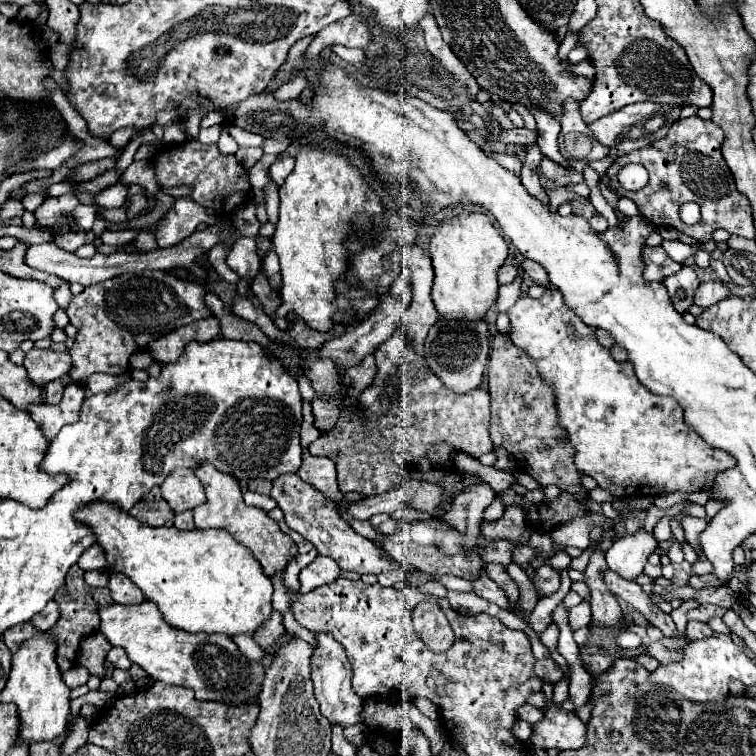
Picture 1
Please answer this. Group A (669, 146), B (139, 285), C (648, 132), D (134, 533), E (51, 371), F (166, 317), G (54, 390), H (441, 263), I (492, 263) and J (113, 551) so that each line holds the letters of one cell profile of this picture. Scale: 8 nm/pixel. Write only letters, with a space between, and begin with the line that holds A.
A
B F
C
D J
E
G
H I

